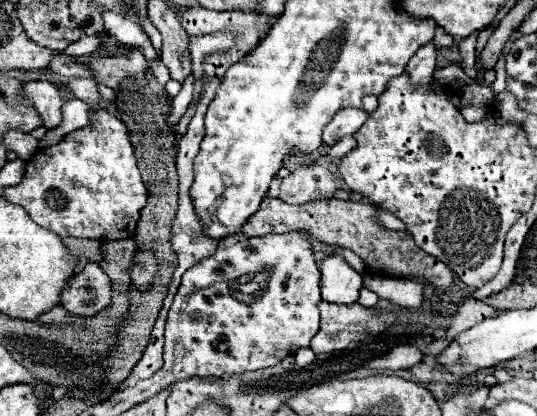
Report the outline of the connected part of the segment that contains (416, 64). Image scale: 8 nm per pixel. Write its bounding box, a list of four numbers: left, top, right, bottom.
[406,44,436,84]

